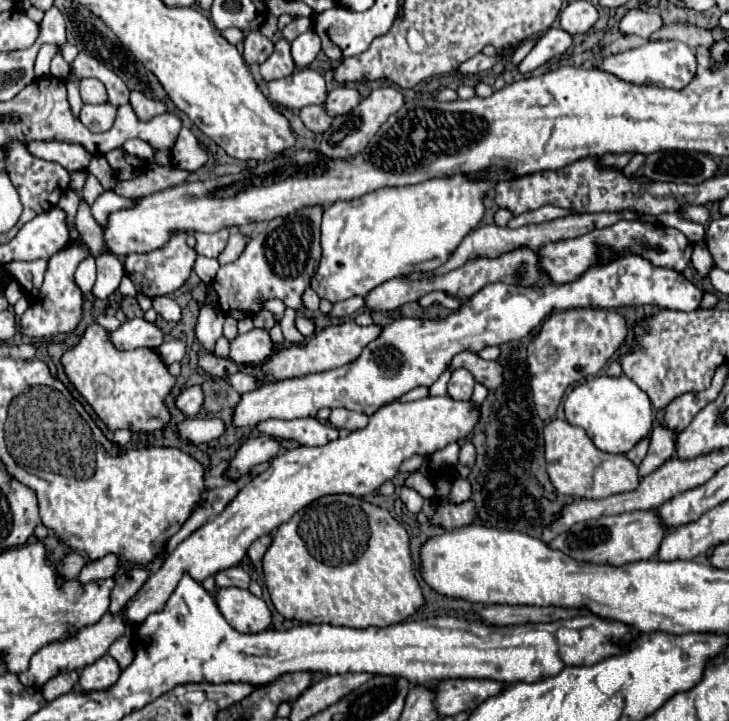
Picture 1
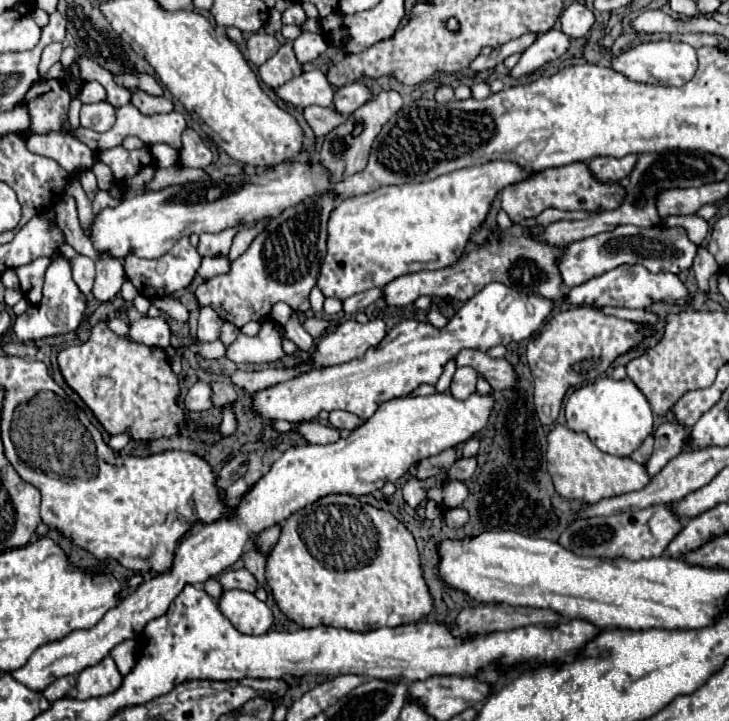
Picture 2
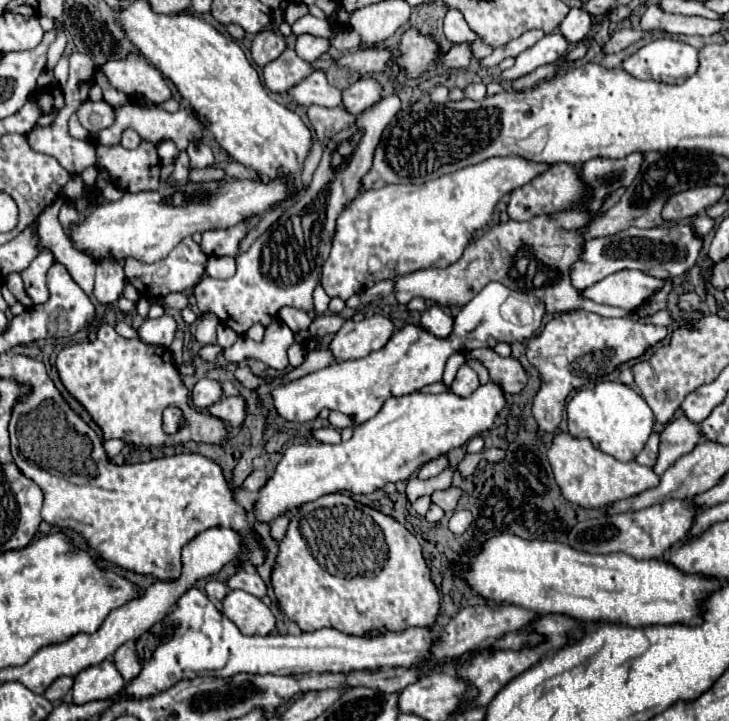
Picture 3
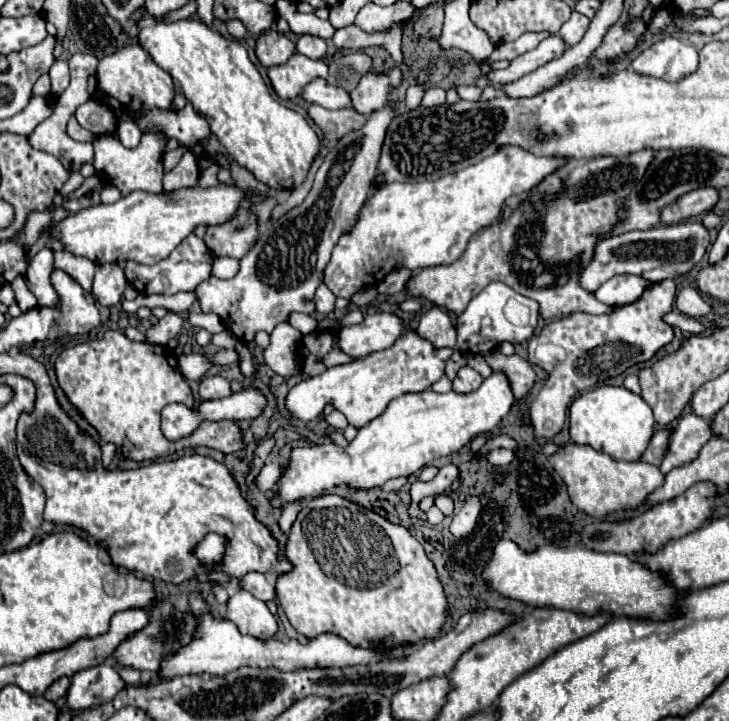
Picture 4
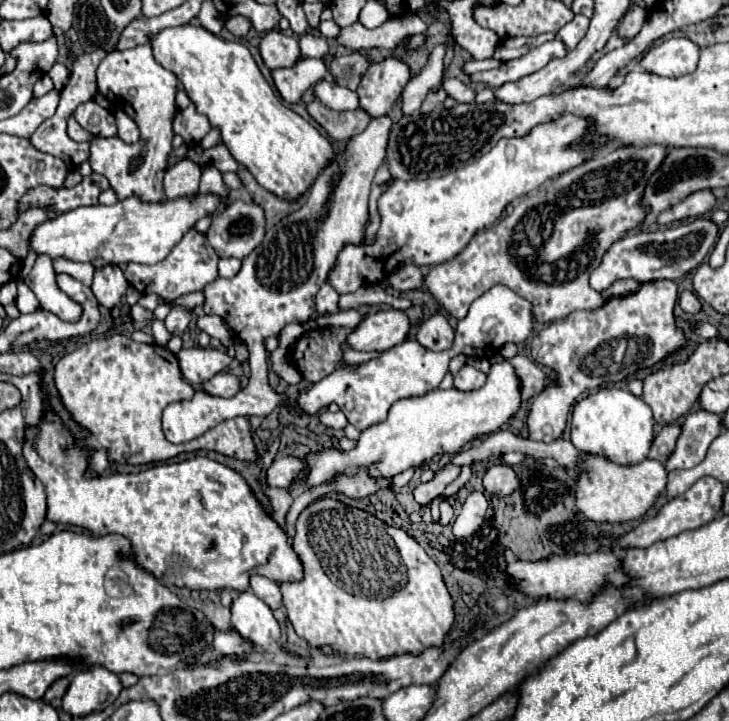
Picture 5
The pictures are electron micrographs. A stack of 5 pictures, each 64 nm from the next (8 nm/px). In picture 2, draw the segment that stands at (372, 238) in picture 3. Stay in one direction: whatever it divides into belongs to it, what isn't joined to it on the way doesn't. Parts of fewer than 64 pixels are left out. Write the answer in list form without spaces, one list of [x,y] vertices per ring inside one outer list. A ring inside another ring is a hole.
[[[488,162],[484,166],[456,170],[452,174],[444,174],[428,182],[382,186],[374,192],[340,200],[328,218],[328,252],[322,260],[316,286],[324,296],[346,300],[358,292],[386,286],[402,274],[452,266],[462,256],[472,232],[478,230],[484,222],[490,210],[490,202],[496,198],[496,194],[504,186],[516,184],[524,178],[528,178],[528,174],[524,174],[520,166],[512,166],[512,162]]]

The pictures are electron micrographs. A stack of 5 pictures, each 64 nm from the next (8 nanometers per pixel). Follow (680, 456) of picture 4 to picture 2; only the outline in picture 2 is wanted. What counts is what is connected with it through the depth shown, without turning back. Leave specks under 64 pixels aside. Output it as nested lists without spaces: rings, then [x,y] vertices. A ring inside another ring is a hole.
[[[664,422],[654,432],[654,452],[650,460],[646,462],[646,472],[650,476],[658,474],[676,454],[680,454],[686,448],[688,432],[684,426],[676,426],[676,422]]]

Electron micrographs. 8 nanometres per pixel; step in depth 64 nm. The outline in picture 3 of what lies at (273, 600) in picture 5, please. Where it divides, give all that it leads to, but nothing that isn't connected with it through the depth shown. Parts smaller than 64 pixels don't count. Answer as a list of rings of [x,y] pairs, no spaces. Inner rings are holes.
[[[244,566],[244,568],[238,570],[236,574],[232,574],[232,576],[226,580],[226,586],[232,588],[232,590],[240,588],[240,590],[244,590],[244,592],[248,592],[248,594],[258,596],[258,598],[262,598],[262,596],[266,594],[266,584],[264,584],[262,578],[256,574],[256,570],[254,570],[254,568],[248,568],[248,566]]]

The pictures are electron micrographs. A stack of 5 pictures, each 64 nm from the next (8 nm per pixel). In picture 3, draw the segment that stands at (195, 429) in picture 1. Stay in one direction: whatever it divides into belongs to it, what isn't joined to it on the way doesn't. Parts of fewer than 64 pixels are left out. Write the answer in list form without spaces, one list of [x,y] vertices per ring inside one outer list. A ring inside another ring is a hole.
[[[230,396],[230,398],[224,398],[224,404],[222,400],[212,404],[210,408],[210,414],[224,420],[230,428],[236,428],[244,422],[246,418],[246,410],[244,410],[244,400],[240,396]]]

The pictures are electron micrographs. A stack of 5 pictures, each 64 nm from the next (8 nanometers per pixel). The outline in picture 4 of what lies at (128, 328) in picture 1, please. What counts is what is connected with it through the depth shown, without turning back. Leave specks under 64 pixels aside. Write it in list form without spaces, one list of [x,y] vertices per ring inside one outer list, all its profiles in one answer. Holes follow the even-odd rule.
[[[168,312],[164,318],[160,318],[146,330],[146,342],[166,346],[172,338],[180,334],[180,330],[182,330],[182,318],[174,312]]]

